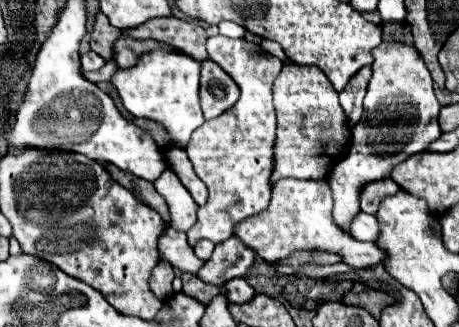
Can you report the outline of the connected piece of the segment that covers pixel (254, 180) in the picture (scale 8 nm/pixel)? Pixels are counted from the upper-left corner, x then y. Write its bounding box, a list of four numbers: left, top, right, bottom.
[187,34,281,248]

